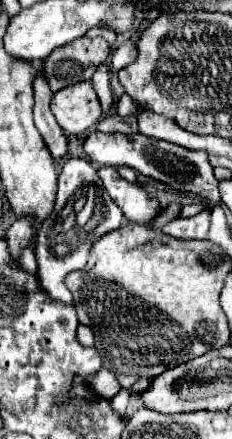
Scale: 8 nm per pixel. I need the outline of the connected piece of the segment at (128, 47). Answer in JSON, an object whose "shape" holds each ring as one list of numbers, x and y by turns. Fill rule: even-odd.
{"shape":[[127,41,124,44,118,46,111,56,111,71,117,72,126,65,135,61,137,57,136,47,131,41]]}

